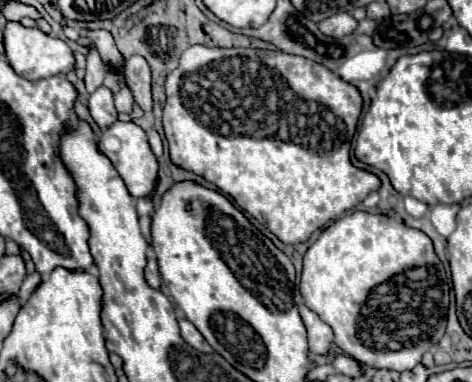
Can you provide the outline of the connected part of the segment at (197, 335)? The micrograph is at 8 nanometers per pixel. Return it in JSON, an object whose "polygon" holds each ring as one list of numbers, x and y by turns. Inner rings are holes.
{"polygon":[[180,319,180,335,184,337,184,341,188,345,192,345,194,349,202,351,202,353,212,353,214,349,208,345,208,341,202,337,202,333,188,321,188,319]]}

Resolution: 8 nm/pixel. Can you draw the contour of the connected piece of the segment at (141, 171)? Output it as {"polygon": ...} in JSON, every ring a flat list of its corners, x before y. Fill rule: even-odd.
{"polygon":[[114,121,110,127,102,131,98,145,100,145,100,151,112,161,112,165,124,179,132,197,144,197,152,191,158,175,158,161,148,145,148,137,142,127,138,127,132,121]]}

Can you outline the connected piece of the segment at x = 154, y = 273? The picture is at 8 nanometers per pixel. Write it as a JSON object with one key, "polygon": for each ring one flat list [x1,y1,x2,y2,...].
{"polygon":[[148,249,148,253,146,253,146,257,148,257,148,265,146,265,146,281,148,281,148,285,150,287,154,287,154,289,158,289,160,287,160,273,158,273,158,265,156,265,156,257,154,257,154,251,152,249]]}

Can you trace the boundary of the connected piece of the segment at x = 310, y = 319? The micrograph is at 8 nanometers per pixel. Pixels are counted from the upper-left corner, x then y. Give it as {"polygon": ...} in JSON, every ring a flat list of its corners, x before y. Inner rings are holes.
{"polygon":[[300,305,300,317,308,331,308,347,314,355,328,355,332,343,332,329,306,305]]}

